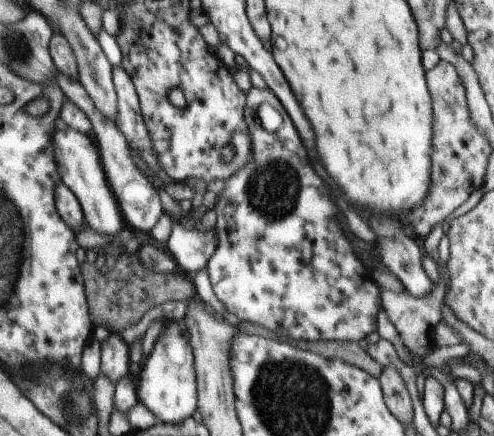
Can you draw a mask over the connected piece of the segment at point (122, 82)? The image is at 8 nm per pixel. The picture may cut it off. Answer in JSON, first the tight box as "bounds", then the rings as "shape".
{"bounds":[113,65,176,185],"shape":[[[122,65],[113,67],[113,84],[118,102],[117,119],[114,121],[115,126],[125,135],[130,147],[140,152],[149,168],[164,181],[164,185],[176,183],[157,164],[148,130],[145,128],[141,116],[139,97],[133,79]]]}

